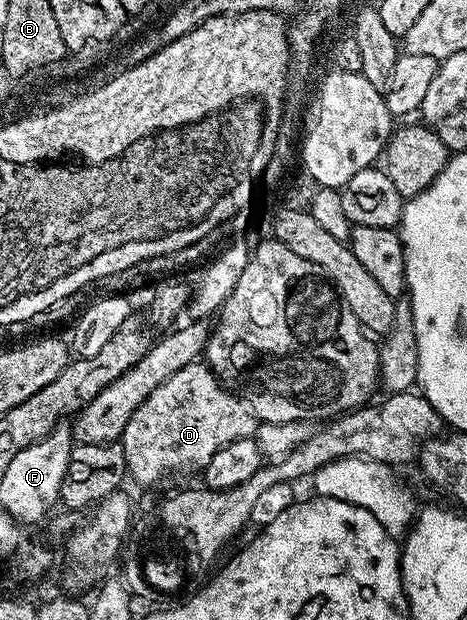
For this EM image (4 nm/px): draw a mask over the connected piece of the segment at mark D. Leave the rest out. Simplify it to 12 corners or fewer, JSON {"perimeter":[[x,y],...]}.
{"perimeter":[[205,363],[151,394],[119,443],[141,485],[200,474],[257,416]]}

